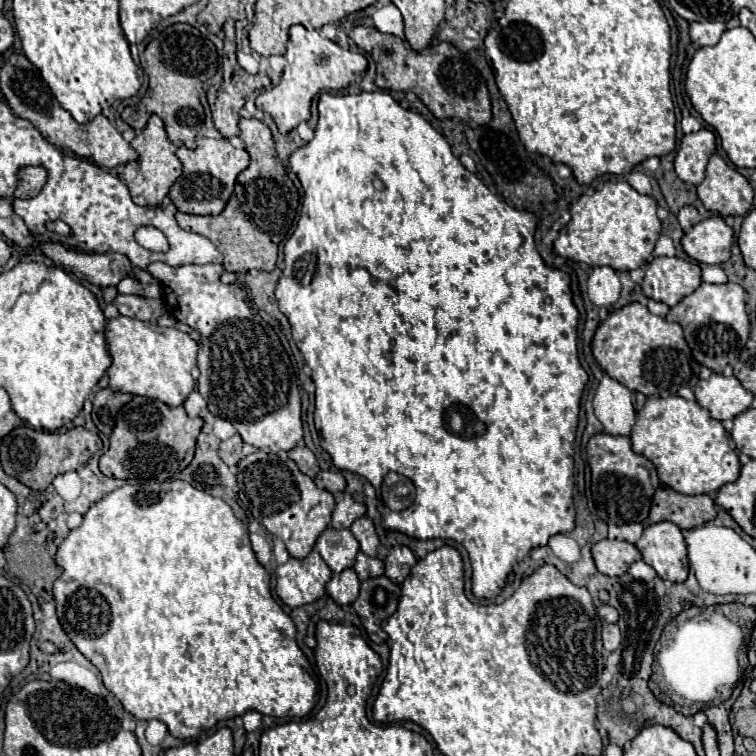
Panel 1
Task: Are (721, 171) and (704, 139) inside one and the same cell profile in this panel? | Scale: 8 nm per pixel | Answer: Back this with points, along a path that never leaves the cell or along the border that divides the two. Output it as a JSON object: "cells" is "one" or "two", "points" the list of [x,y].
{"cells":"two","points":[[696,185],[699,185],[705,179],[705,172],[709,158],[715,153]]}

